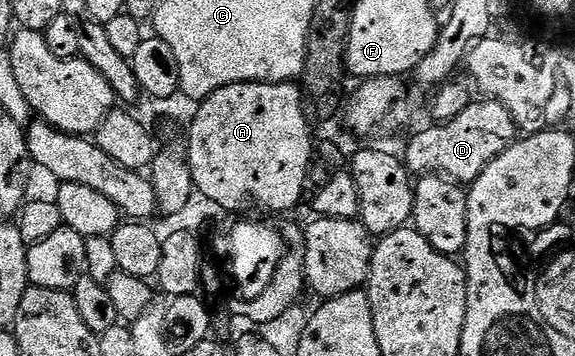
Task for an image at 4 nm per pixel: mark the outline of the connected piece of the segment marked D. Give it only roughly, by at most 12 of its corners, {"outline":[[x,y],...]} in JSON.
{"outline":[[496,99],[473,101],[407,143],[412,176],[470,185],[516,142]]}

